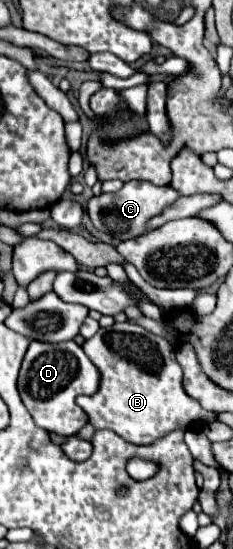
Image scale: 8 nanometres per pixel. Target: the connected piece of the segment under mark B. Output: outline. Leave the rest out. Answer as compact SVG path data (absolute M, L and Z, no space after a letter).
M125 321L125 323L115 323L109 329L99 329L97 335L87 339L83 343L83 351L87 357L97 365L101 371L101 387L95 395L89 397L77 397L77 405L83 407L89 415L89 423L95 429L111 429L129 443L135 445L151 445L157 439L165 437L171 431L189 431L199 423L213 421L217 413L205 411L193 397L187 395L183 389L183 369L175 359L175 347L171 347L163 337L149 333L147 329Z

